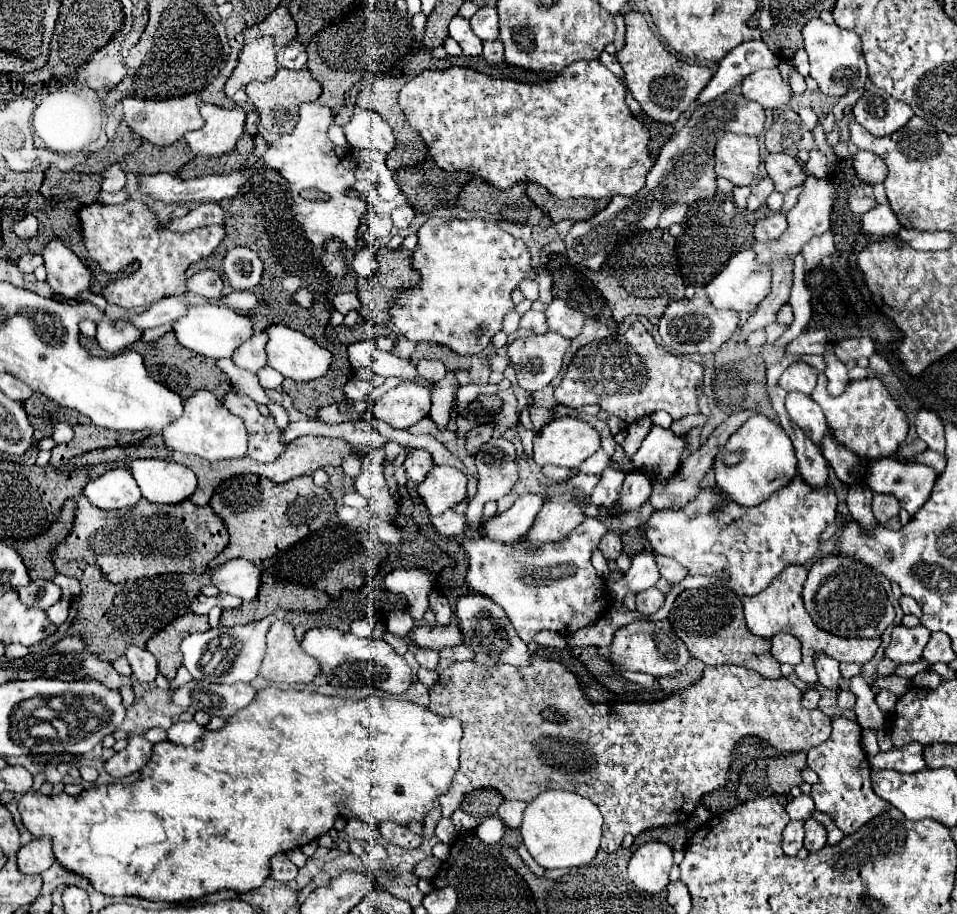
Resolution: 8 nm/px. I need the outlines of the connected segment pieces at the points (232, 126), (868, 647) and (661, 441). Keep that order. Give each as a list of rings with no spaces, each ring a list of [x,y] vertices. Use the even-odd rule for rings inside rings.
[[[200,103],[200,115],[204,117],[206,125],[198,131],[186,133],[184,139],[194,155],[210,155],[218,157],[230,153],[244,133],[244,119],[246,111],[242,107],[224,109],[210,103]]]
[[[786,567],[772,581],[772,585],[768,589],[764,589],[760,595],[754,595],[754,599],[742,599],[742,605],[744,605],[746,625],[748,625],[750,633],[764,637],[764,639],[770,639],[778,633],[790,633],[802,643],[802,649],[806,649],[808,653],[802,653],[802,661],[794,671],[802,681],[816,683],[818,681],[816,655],[828,655],[840,663],[864,665],[866,661],[870,661],[874,657],[874,653],[880,645],[880,639],[878,641],[876,639],[842,639],[842,637],[836,637],[832,633],[818,629],[802,603],[802,585],[806,581],[806,573],[808,571],[804,567]]]
[[[652,427],[646,439],[642,441],[640,449],[632,457],[626,457],[622,447],[618,445],[614,453],[614,461],[622,463],[626,471],[640,469],[652,475],[656,481],[664,481],[672,477],[672,473],[678,469],[684,447],[686,441],[678,439],[670,429]]]

